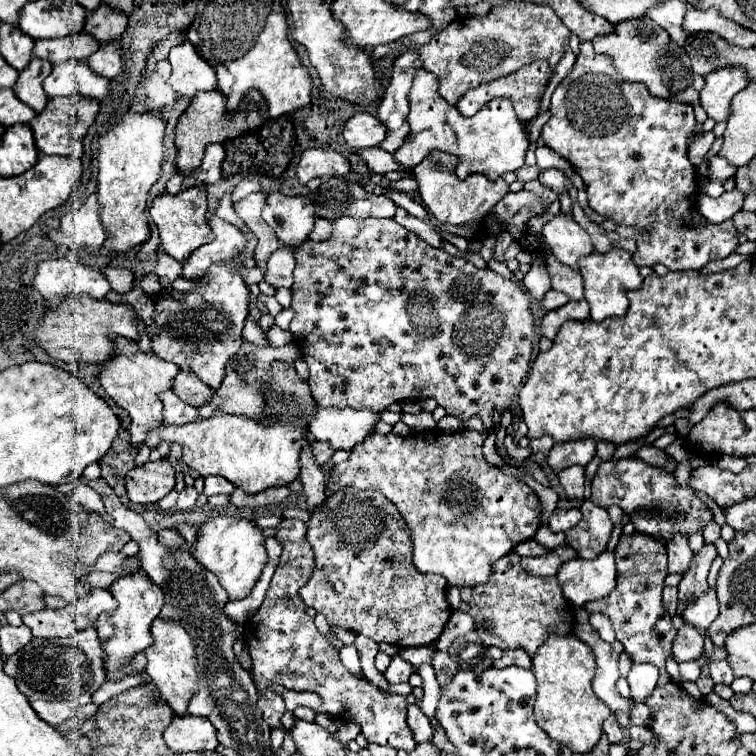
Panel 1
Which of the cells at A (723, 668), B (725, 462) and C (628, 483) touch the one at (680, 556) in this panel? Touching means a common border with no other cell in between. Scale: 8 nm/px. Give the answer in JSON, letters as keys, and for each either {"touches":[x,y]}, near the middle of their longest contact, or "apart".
{"A":"apart","B":"apart","C":{"touches":[675,533]}}

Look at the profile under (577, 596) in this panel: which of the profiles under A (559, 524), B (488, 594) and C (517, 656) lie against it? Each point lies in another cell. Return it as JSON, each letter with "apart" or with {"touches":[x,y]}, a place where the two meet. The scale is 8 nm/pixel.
{"A":"apart","B":{"touches":[563,595]},"C":"apart"}

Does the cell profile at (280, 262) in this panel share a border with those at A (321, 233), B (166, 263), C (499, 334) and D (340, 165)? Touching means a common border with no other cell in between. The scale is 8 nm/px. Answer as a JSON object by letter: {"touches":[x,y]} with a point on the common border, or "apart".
{"A":"apart","B":"apart","C":{"touches":[294,267]},"D":"apart"}

